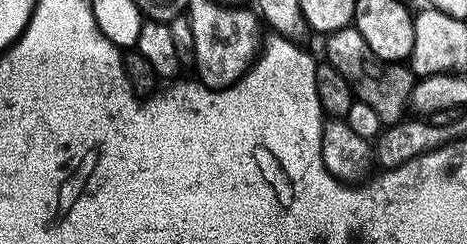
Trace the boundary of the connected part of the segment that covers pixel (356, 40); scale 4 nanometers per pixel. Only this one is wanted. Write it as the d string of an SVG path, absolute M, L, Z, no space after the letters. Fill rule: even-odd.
M351 24L326 35L325 42L327 42L326 65L337 68L337 72L345 76L356 99L369 104L369 108L377 112L377 116L384 124L400 121L408 113L411 93L417 81L410 65L401 62L383 62L371 51L369 44L365 44L361 32L357 32Z

